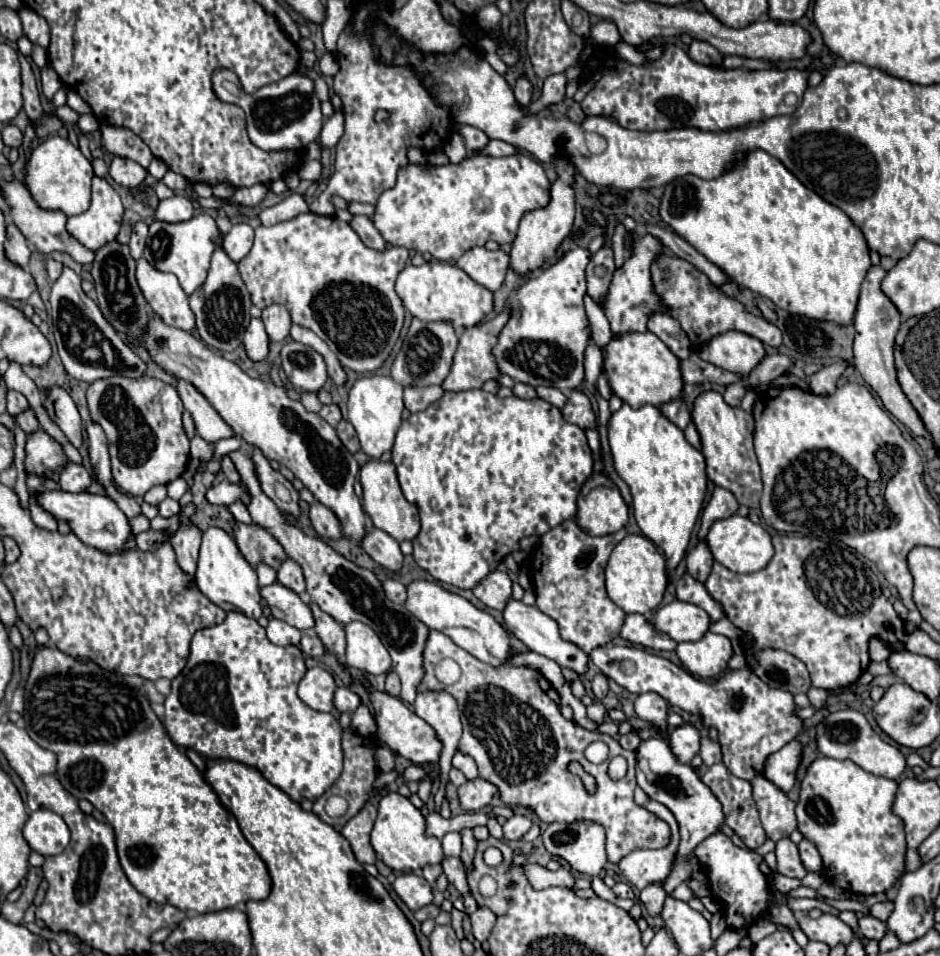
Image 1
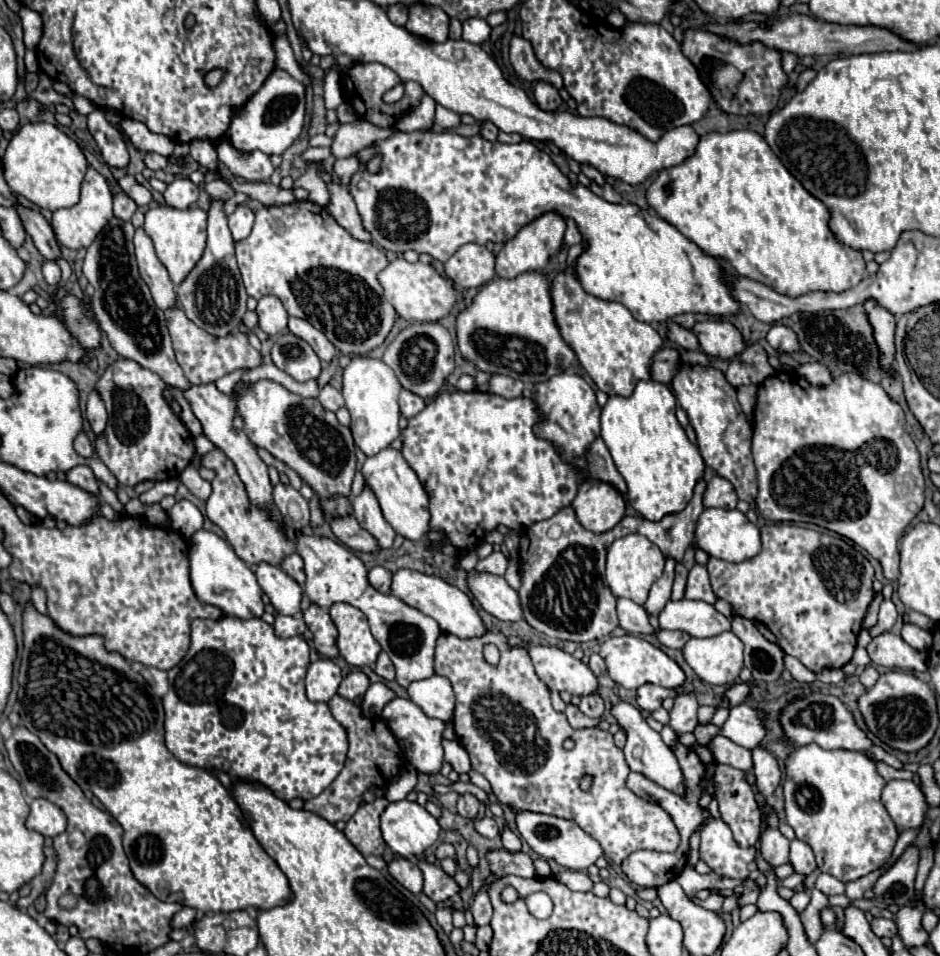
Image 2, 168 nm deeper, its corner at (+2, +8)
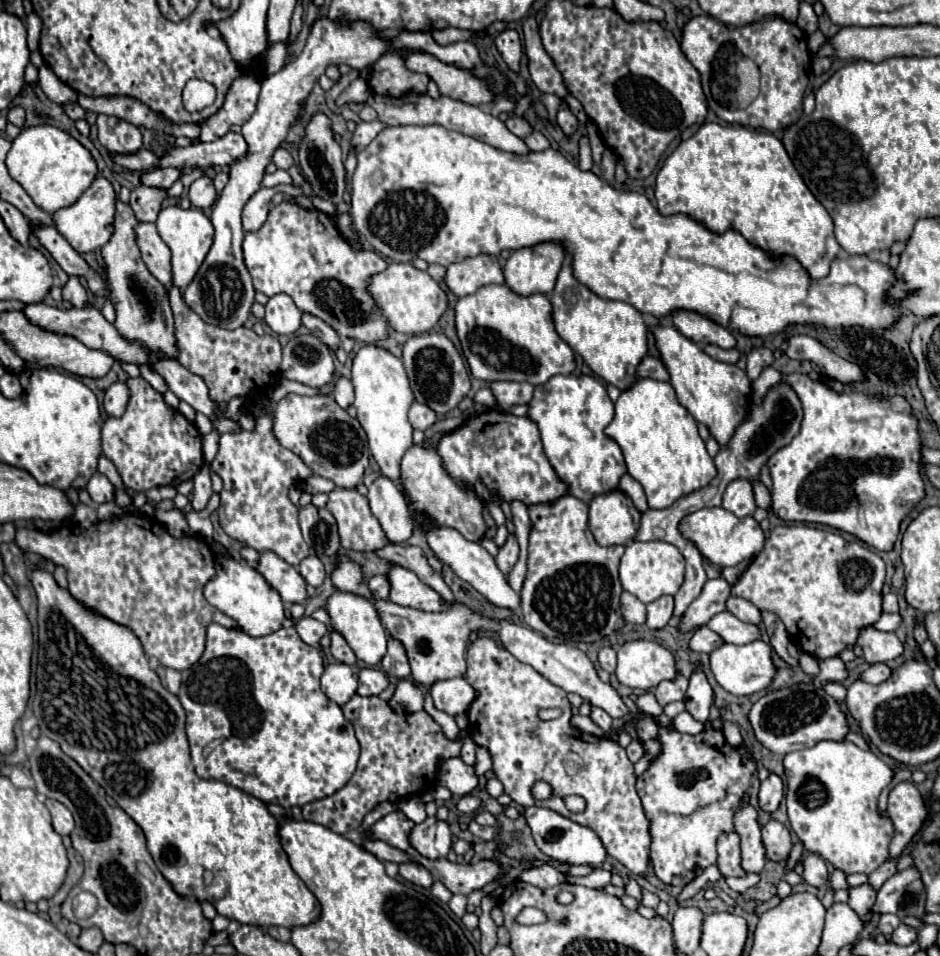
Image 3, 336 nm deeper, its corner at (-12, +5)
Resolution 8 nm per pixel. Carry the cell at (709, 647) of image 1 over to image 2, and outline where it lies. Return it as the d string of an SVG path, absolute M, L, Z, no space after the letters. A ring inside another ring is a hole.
M722 632L712 638L690 638L682 654L688 666L708 684L732 684L742 668L742 642L734 632Z

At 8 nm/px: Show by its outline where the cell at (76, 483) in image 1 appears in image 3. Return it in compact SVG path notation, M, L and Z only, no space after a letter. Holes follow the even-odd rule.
M100 473L92 475L92 479L86 485L86 491L90 493L90 497L96 503L106 503L106 501L114 499L114 487L112 487L112 483L104 475L100 475Z

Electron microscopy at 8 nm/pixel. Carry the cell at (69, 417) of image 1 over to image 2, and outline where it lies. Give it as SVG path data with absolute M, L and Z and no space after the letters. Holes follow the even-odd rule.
M80 432L80 434L76 436L76 440L74 440L74 448L76 448L76 452L78 452L80 456L84 456L84 458L92 458L92 446L90 446L90 440L88 440L88 436L86 436L84 432Z

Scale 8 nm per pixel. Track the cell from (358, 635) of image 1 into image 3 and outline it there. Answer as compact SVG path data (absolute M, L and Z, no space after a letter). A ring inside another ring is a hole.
M334 591L326 601L326 613L330 617L332 629L342 633L342 637L346 639L350 649L356 653L356 657L362 659L366 665L376 667L386 653L386 629L380 623L380 615L374 603L370 599L364 599L362 595Z

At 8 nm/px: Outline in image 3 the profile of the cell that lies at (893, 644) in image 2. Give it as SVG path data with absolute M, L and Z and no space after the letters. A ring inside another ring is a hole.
M864 627L858 631L856 645L862 647L864 659L874 665L874 663L886 663L890 659L896 659L902 655L902 643L894 633L878 631L876 627Z

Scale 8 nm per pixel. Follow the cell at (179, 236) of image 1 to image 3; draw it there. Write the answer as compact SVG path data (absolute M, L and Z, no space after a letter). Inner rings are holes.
M178 205L164 207L156 219L156 227L158 227L162 241L172 251L172 285L176 285L178 289L184 289L194 279L200 263L204 261L208 249L212 247L214 227L200 209L196 209L196 207L182 209Z

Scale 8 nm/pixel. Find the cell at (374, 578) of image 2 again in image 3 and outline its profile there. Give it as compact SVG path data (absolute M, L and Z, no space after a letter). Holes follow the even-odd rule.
M376 575L368 581L368 589L372 591L374 599L382 599L386 601L388 599L388 593L390 593L390 583L388 583L388 577L386 575Z

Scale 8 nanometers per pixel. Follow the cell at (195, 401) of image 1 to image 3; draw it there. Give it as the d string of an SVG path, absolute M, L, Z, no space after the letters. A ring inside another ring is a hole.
M116 199L116 215L114 215L114 233L110 241L102 247L102 257L106 263L106 277L112 291L112 303L116 309L114 327L122 337L130 341L140 341L150 349L150 357L156 357L156 351L162 351L168 357L176 357L176 339L174 339L174 317L168 303L168 291L162 283L148 271L140 257L140 249L136 245L136 227L138 219L128 203Z

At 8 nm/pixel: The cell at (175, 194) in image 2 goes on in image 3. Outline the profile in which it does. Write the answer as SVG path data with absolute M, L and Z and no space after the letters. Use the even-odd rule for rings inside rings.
M204 175L204 177L196 179L196 181L190 185L188 197L190 197L190 201L192 201L194 207L206 209L206 207L212 207L212 205L214 205L218 193L216 193L216 189L214 189L212 179L208 179L208 177Z

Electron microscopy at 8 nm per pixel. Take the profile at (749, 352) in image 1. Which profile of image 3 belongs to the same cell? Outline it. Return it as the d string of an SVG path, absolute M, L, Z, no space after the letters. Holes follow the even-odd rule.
M672 311L672 325L694 343L712 343L722 349L736 347L732 333L696 311Z

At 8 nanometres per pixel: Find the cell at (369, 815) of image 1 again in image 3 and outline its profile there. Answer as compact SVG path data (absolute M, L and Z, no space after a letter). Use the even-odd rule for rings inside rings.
M402 811L390 813L386 817L382 817L374 827L370 827L370 835L374 839L382 839L388 845L406 851L410 847L408 835L414 827L414 821L410 821Z

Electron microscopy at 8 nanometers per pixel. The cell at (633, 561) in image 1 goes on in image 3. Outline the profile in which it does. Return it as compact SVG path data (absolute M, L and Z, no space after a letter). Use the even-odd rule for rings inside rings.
M632 541L620 559L620 581L642 603L652 603L662 595L676 595L684 581L684 555L666 541Z

